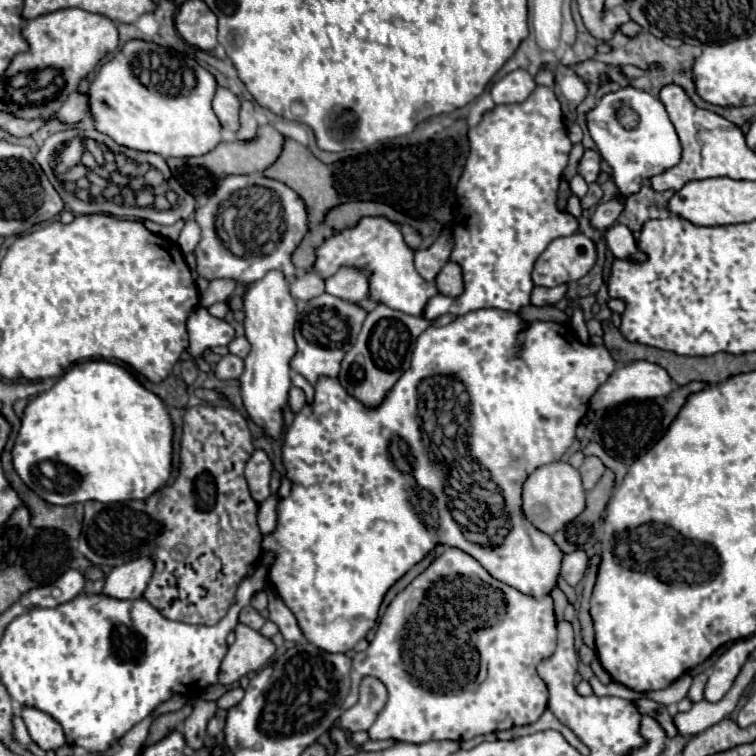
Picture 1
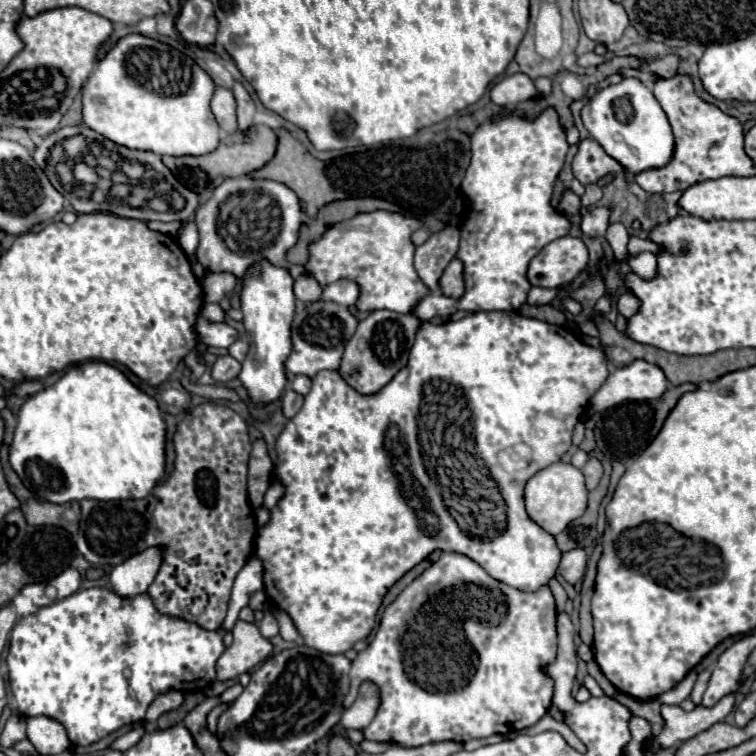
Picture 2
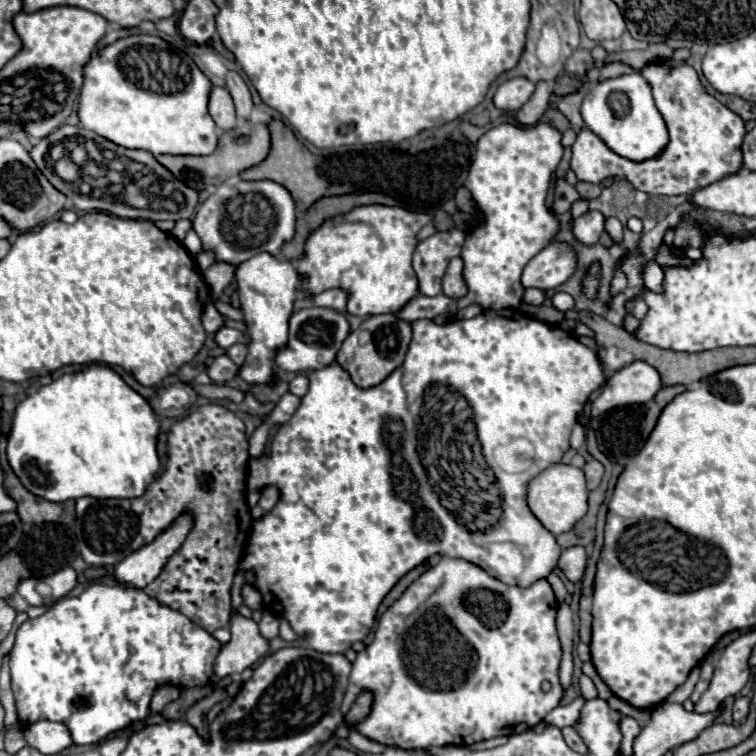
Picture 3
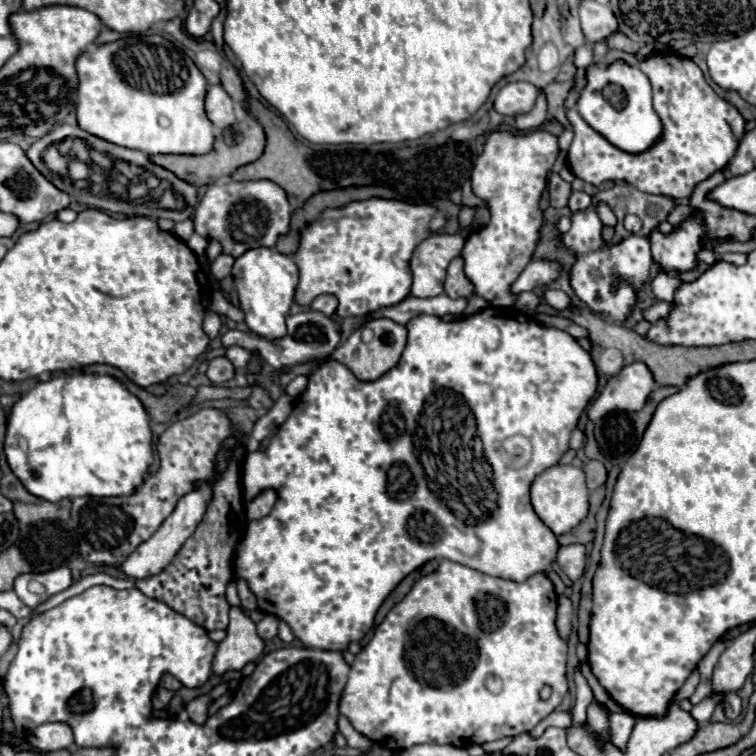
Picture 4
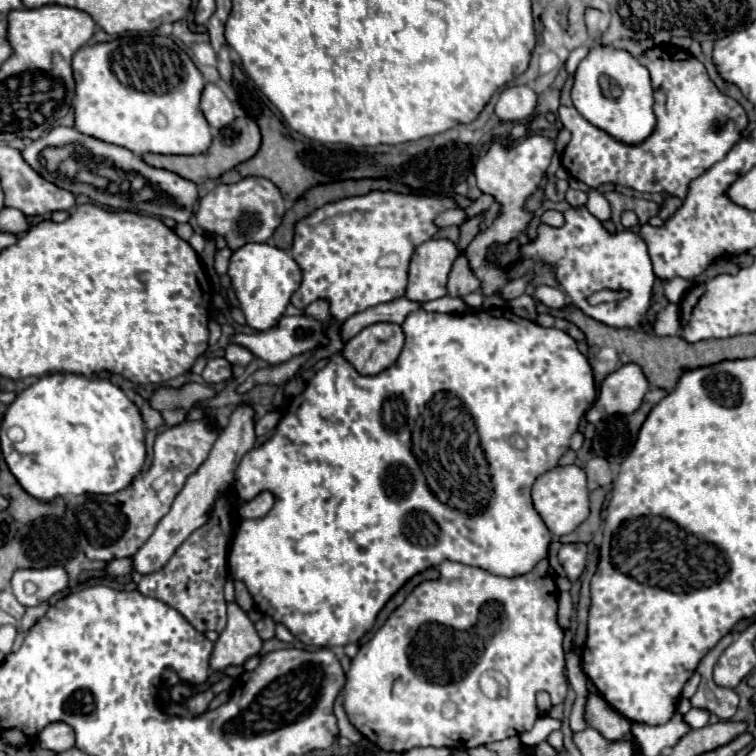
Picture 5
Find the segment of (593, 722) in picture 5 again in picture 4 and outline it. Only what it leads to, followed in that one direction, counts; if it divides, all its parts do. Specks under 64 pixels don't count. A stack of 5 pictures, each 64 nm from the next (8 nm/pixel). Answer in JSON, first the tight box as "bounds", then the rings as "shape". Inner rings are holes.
{"bounds":[606,710,634,750],"shape":[[[606,710],[606,712],[608,712],[608,726],[612,732],[612,744],[624,750],[634,726],[634,716],[626,712],[612,712],[612,710]]]}

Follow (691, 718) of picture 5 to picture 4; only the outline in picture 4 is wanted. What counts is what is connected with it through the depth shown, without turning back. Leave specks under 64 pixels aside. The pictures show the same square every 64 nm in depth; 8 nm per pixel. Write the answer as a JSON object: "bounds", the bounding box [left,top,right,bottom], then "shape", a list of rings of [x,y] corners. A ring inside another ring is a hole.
{"bounds":[690,706,716,724],"shape":[[[692,706],[690,714],[692,714],[692,718],[694,718],[698,724],[706,724],[706,722],[710,720],[714,708],[716,708],[716,706]]]}

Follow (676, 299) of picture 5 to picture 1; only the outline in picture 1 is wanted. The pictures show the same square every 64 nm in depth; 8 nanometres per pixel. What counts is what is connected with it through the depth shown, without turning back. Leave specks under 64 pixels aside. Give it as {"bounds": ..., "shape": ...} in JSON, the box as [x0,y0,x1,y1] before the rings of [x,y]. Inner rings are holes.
{"bounds":[606,224,644,260],"shape":[[[624,224],[606,230],[606,244],[618,260],[644,260],[644,252],[636,252],[636,240]]]}

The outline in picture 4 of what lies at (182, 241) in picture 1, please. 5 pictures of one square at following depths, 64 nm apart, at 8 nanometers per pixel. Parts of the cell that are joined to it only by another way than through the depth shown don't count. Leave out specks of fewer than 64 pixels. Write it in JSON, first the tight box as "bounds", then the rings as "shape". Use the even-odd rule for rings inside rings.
{"bounds":[186,232,208,256],"shape":[[[194,232],[186,244],[194,250],[194,254],[196,254],[196,256],[202,256],[202,254],[204,254],[204,250],[206,250],[206,246],[208,246],[208,240],[204,240],[200,234],[196,234],[196,232]]]}

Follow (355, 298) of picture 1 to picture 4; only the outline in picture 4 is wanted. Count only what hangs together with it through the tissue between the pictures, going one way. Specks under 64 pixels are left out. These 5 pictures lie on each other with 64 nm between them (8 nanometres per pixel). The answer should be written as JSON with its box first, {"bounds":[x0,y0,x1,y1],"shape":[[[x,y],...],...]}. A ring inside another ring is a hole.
{"bounds":[310,294,336,316],"shape":[[[322,294],[322,296],[318,296],[314,302],[312,302],[312,306],[310,306],[310,310],[316,310],[316,312],[324,312],[326,316],[332,316],[334,314],[334,310],[336,310],[336,298],[334,296],[328,296],[328,294]]]}

